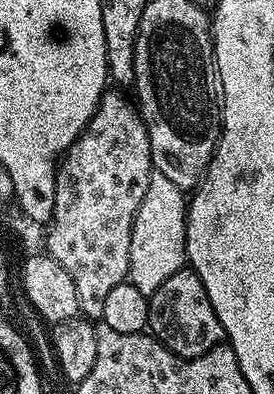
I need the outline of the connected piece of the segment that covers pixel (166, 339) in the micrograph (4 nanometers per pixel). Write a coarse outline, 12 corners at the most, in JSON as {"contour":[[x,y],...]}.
{"contour":[[196,272],[172,273],[149,295],[148,331],[195,359],[223,342]]}

